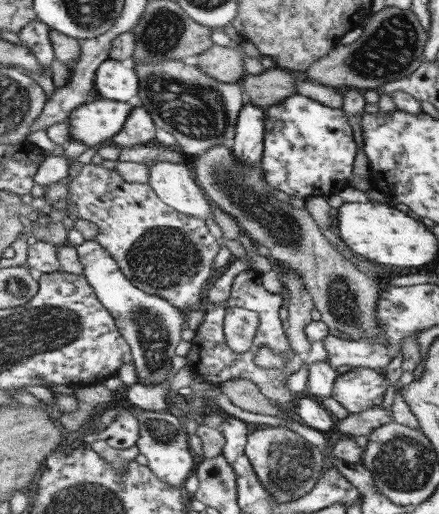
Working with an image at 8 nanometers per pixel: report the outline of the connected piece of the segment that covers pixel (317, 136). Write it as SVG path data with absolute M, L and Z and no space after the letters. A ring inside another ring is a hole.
M297 93L265 109L266 137L261 167L266 174L266 181L273 188L289 196L294 206L303 206L309 197L335 195L349 186L359 144L355 142L355 134L343 108L330 108Z

